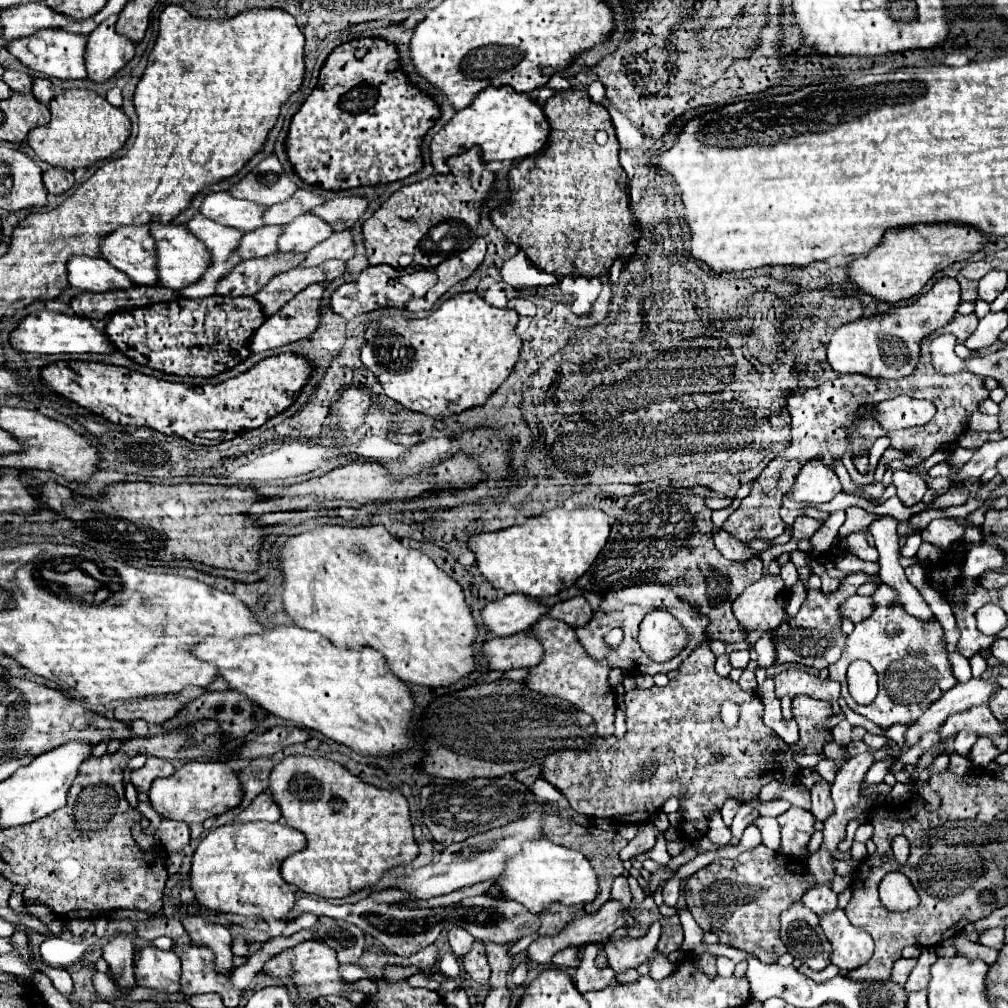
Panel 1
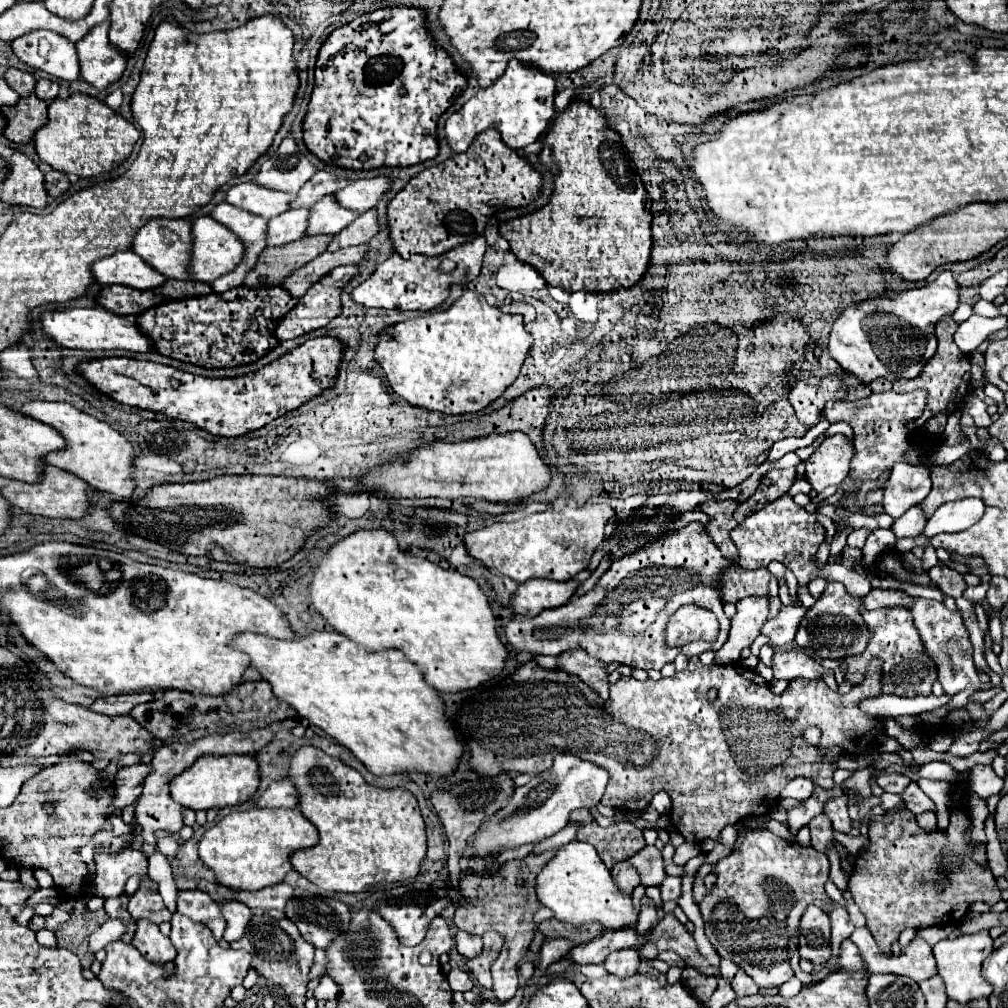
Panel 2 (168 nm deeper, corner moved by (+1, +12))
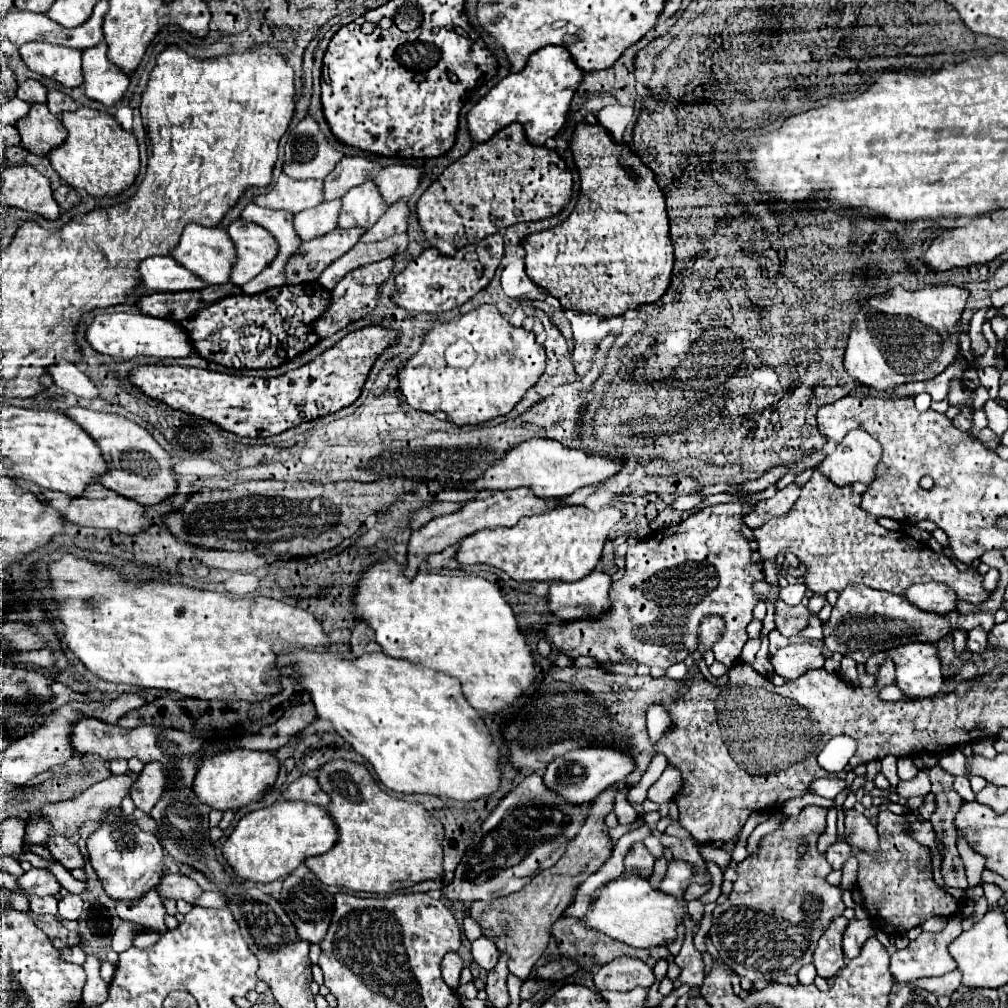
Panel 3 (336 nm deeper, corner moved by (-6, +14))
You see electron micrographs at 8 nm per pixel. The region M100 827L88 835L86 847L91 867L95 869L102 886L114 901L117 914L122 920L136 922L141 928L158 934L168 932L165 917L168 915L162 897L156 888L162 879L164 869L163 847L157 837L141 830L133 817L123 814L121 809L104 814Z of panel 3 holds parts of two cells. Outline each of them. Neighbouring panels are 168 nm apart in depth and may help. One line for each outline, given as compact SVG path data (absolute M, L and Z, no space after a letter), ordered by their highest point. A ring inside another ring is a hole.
M121 809L104 814L100 827L88 835L86 847L91 867L95 869L102 886L114 901L136 903L149 890L158 888L164 869L163 847L157 837L141 830L133 817L123 814Z
M156 889L149 890L149 893L136 903L116 902L117 914L122 920L136 922L141 928L163 935L168 932L165 926L165 917L168 914L162 899Z

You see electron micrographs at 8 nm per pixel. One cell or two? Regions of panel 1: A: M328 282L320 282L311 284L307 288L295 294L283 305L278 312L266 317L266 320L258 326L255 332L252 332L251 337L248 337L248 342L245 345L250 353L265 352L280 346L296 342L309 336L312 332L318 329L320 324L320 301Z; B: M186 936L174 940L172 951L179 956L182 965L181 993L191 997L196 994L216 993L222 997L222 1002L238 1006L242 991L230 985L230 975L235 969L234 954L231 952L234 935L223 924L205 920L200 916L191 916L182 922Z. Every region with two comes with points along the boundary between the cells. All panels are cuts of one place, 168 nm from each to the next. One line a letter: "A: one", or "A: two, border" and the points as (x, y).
A: one
B: two, border (188, 934), (193, 942), (203, 943), (210, 949), (217, 972), (230, 974)

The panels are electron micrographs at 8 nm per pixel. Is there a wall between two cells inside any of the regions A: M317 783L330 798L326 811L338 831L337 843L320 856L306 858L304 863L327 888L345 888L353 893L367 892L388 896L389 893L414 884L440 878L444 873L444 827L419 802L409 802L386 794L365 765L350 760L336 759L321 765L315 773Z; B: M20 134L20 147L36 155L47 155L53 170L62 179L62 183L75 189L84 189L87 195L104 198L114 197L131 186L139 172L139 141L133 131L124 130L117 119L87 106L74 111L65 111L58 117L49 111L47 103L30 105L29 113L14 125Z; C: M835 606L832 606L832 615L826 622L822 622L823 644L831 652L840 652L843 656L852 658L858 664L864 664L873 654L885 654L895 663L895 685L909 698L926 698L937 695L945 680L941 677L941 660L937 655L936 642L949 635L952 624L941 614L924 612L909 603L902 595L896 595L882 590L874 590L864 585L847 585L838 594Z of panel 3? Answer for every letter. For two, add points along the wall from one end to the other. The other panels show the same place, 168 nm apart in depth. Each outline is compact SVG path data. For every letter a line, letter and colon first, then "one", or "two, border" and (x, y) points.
A: one
B: two, border (60, 117), (60, 122), (66, 130), (66, 138), (47, 154)
C: two, border (935, 643), (929, 641), (909, 641), (889, 648), (885, 653)

